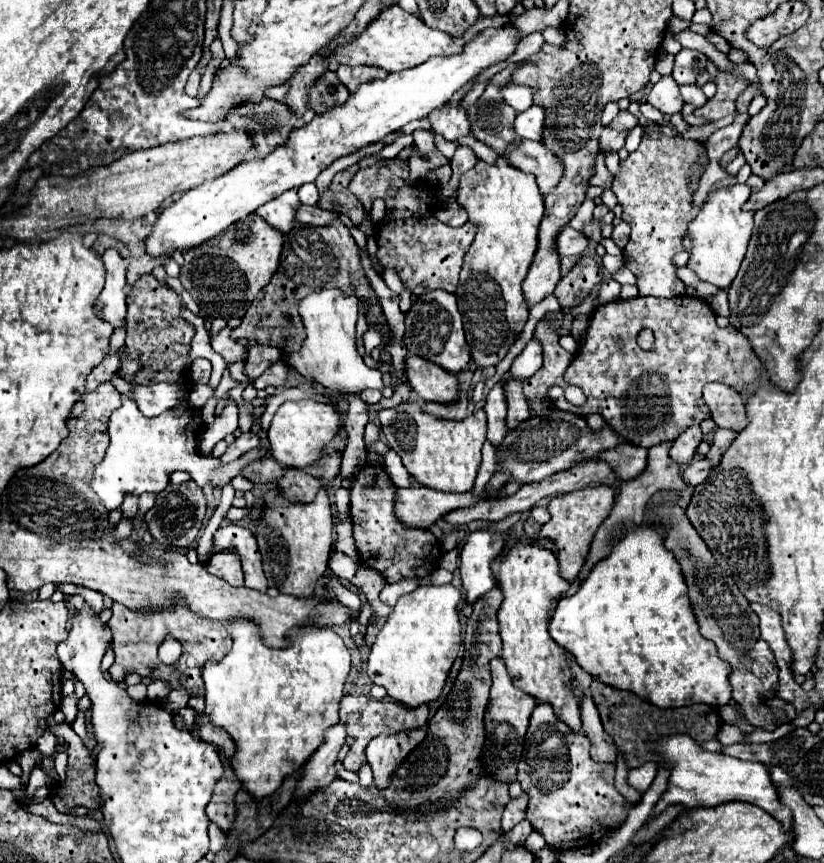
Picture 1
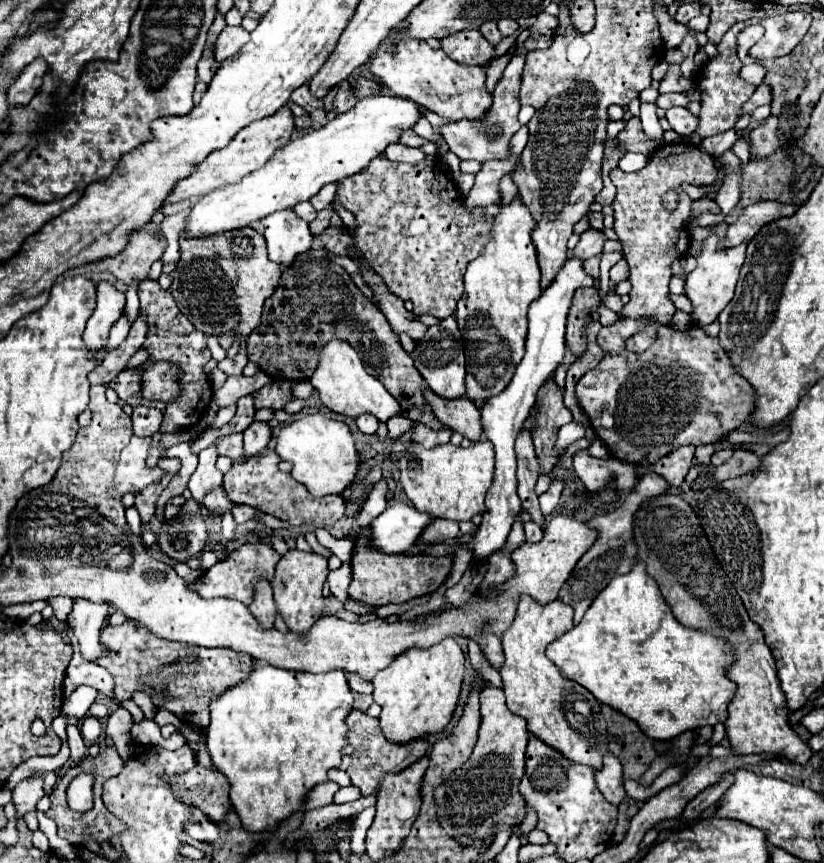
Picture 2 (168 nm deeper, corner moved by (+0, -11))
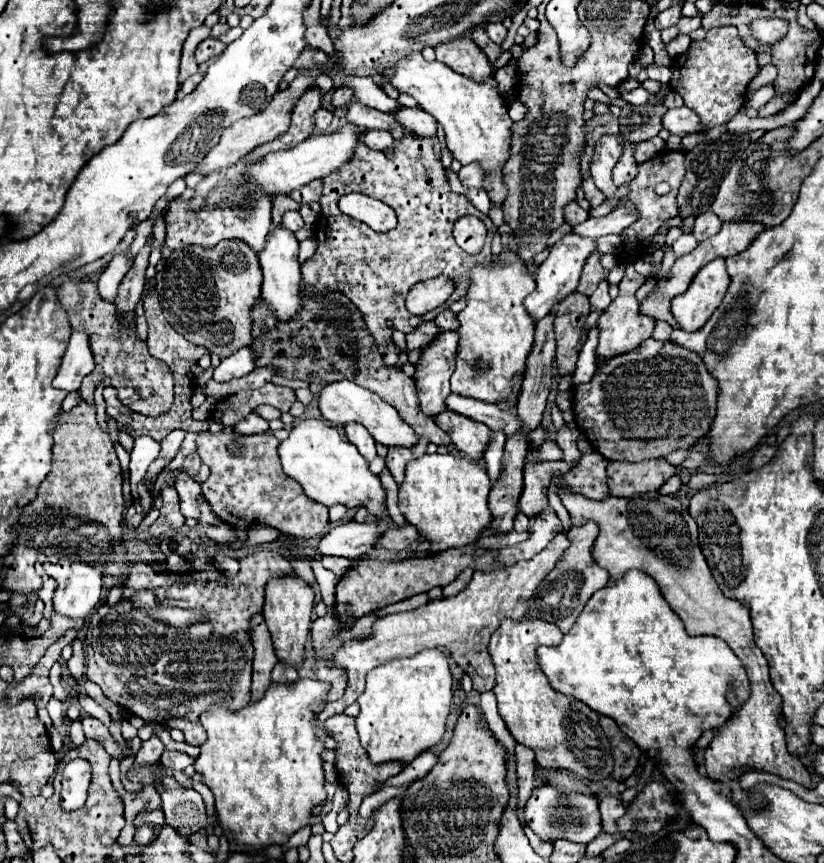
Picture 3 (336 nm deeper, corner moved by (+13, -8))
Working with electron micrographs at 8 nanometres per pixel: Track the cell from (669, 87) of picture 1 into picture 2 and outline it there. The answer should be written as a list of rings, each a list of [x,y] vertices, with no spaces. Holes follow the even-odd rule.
[[[671,107],[671,109],[667,109],[665,117],[667,117],[671,129],[677,131],[681,137],[689,137],[697,127],[697,117],[691,115],[685,107]]]

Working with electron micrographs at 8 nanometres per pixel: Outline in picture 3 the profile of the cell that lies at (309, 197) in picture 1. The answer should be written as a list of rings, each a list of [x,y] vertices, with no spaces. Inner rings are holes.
[[[286,212],[282,224],[284,224],[284,228],[288,228],[290,232],[296,232],[296,230],[300,230],[300,228],[304,226],[304,220],[302,220],[300,212]]]

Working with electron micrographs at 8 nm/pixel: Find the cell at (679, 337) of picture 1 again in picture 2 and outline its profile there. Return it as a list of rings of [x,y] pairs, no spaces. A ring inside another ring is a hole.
[[[625,319],[603,327],[597,335],[599,347],[605,351],[605,357],[595,369],[585,373],[577,385],[577,401],[597,437],[607,443],[607,449],[613,457],[621,461],[639,461],[639,465],[653,465],[661,457],[669,455],[681,445],[707,445],[717,443],[727,437],[729,431],[737,429],[755,407],[755,389],[733,369],[727,351],[719,345],[717,337],[709,337],[701,325],[689,323],[685,329],[675,329],[673,325],[655,323],[657,339],[645,353],[631,353],[625,349],[629,335],[641,331],[645,325],[651,325],[647,319]]]

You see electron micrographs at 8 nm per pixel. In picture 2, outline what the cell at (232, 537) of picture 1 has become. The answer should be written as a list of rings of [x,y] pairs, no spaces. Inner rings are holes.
[[[257,579],[255,595],[253,595],[249,609],[253,611],[253,615],[257,615],[257,619],[261,619],[261,623],[265,623],[267,627],[273,627],[277,607],[275,607],[275,601],[273,601],[271,583],[267,579]]]

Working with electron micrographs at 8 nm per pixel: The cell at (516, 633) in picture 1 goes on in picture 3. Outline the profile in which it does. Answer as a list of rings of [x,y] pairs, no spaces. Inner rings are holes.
[[[530,618],[502,622],[502,628],[492,634],[488,646],[496,666],[494,694],[498,698],[498,712],[514,740],[534,750],[540,768],[564,768],[592,784],[602,784],[612,776],[614,766],[610,742],[598,724],[598,714],[586,704],[556,692],[536,662],[538,646],[558,646],[560,642],[562,632],[556,624]]]

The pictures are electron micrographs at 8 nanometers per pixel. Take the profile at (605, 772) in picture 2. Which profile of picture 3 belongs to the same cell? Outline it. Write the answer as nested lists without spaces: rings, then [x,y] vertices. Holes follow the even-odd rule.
[[[600,792],[600,814],[602,814],[602,830],[610,836],[618,834],[616,822],[626,814],[626,808],[618,798],[614,798],[608,792]]]

